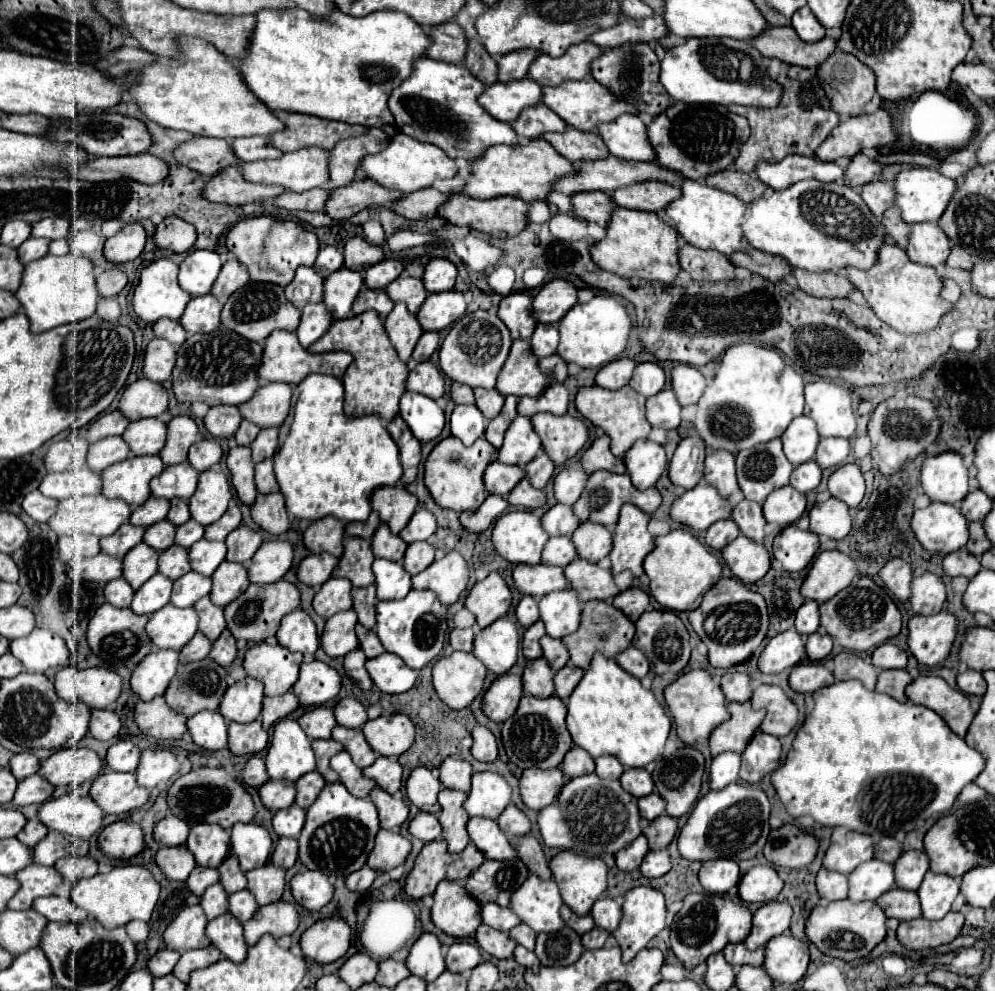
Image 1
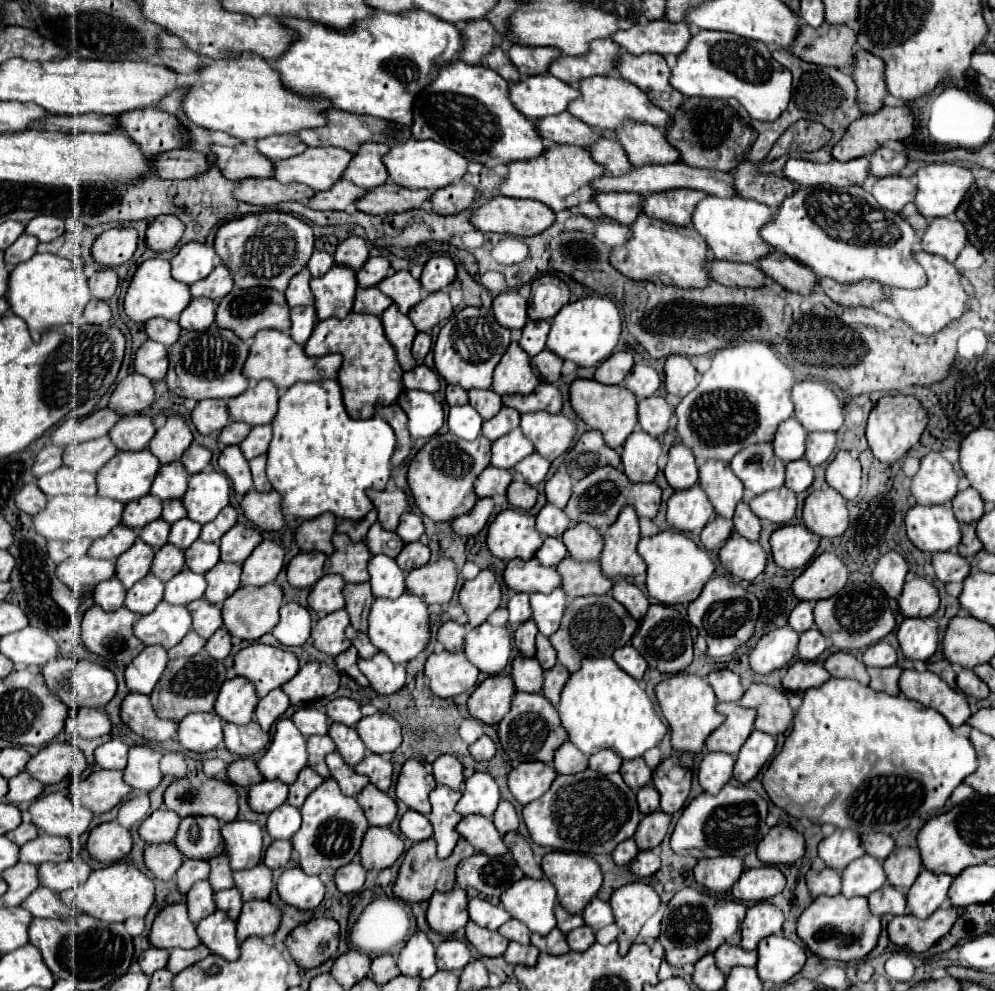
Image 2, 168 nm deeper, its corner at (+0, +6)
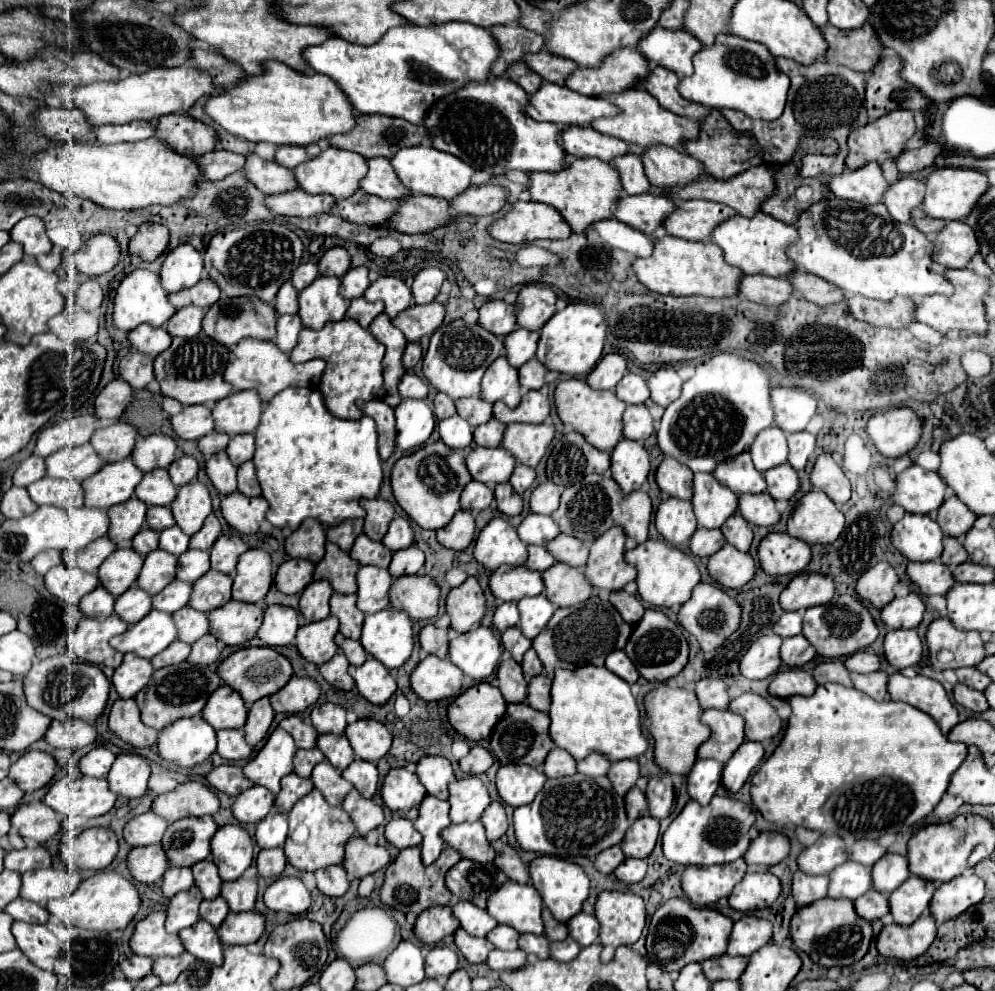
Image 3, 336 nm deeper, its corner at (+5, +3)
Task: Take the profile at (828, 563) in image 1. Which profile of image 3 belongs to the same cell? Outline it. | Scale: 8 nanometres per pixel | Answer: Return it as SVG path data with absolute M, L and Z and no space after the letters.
M802 572L792 578L780 596L784 610L806 610L830 602L834 596L832 576L818 572Z

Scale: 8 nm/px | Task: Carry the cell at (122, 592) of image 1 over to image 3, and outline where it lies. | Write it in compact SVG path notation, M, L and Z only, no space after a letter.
M100 586L92 590L88 596L84 596L84 600L80 600L80 610L88 618L104 620L114 612L114 600L116 598L106 588Z

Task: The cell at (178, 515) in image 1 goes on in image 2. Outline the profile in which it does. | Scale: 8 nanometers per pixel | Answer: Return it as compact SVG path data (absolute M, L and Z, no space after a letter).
M177 499L177 501L163 501L163 513L161 513L161 519L165 519L167 523L175 523L179 519L187 517L187 511L183 507L183 503Z

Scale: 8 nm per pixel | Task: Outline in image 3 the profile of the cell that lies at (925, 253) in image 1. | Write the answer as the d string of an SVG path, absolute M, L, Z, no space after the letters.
M960 220L948 222L934 236L932 260L944 268L966 268L970 258L978 252L978 242L972 228Z

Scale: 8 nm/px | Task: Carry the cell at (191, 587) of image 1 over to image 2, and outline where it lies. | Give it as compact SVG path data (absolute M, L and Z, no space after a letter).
M183 569L179 575L175 575L165 585L163 601L171 603L171 605L187 605L195 599L201 599L205 593L205 587L207 587L207 583L205 583L203 575Z

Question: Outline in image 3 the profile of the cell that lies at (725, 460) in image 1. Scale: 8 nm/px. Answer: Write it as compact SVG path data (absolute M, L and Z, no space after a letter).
M694 474L694 512L698 526L722 528L722 524L738 510L738 496L714 480L712 474Z

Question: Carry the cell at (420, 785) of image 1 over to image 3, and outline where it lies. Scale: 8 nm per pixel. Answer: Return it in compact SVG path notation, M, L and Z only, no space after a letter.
M392 768L382 782L384 804L408 820L418 818L418 808L424 796L426 790L420 784L420 778L408 768Z

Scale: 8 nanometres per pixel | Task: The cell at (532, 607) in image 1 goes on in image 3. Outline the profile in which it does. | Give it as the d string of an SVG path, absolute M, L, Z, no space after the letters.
M504 602L496 608L496 614L494 614L494 626L504 632L506 628L512 628L516 626L520 620L520 612L518 612L518 606L516 602Z

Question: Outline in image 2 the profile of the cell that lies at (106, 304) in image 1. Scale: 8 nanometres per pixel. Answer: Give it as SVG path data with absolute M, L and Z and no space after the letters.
M91 299L87 303L87 307L85 307L83 319L85 319L85 323L93 323L93 325L105 325L105 323L109 323L109 319L111 319L109 303L107 301Z

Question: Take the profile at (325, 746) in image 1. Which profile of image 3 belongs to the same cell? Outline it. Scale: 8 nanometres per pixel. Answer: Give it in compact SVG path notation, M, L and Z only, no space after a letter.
M312 748L312 750L298 750L296 756L294 756L294 772L298 776L304 776L308 778L314 770L314 766L318 762L324 760L324 754L318 750L318 748Z

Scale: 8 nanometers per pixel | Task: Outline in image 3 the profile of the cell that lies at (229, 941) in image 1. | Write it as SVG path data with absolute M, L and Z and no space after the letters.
M200 920L194 926L184 928L178 936L184 942L184 948L190 954L194 954L198 960L204 960L216 966L224 962L224 946L218 938L216 928L212 928L212 924Z

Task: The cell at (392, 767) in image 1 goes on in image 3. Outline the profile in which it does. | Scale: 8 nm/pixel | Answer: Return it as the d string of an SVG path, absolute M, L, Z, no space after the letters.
M356 758L344 772L342 776L354 784L354 788L360 790L362 796L372 798L378 786L378 768L374 762L364 762Z

